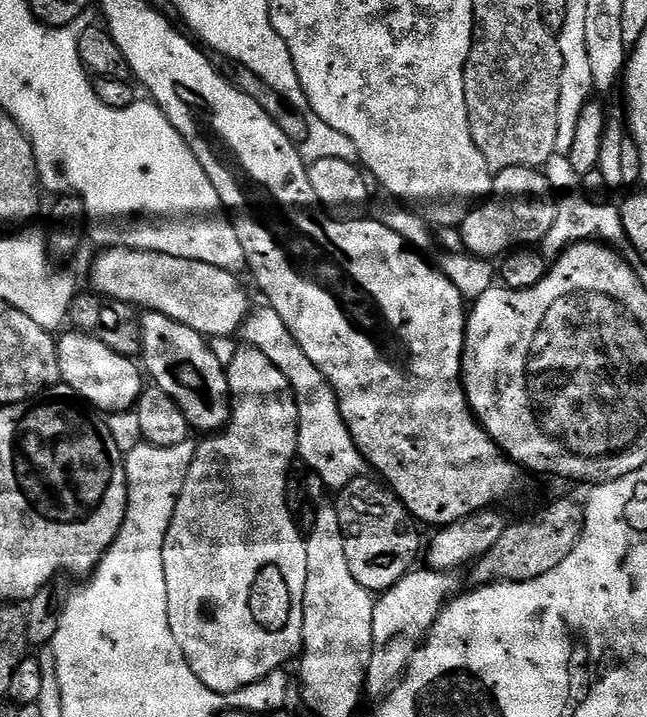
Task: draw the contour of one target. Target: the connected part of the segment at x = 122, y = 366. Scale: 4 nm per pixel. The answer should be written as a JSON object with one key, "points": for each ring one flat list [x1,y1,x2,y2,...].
{"points":[[61,335,58,340,58,358,63,383,68,383,81,396,77,397,93,409,103,410,105,413,129,411,139,400,142,391,140,372,136,369,137,361,110,350,110,346,98,342,98,338,75,335]]}

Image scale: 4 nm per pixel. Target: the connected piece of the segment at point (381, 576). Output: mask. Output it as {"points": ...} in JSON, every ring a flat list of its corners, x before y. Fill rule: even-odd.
{"points":[[361,474,350,481,346,487,339,489,340,496,334,501,334,507,338,514,338,522,342,526,342,538,346,546,346,562,350,562,350,574,354,574,354,582,373,594,383,594,406,575,413,571,417,563,416,555,421,555,422,540,420,544,420,532,417,521,414,519,407,506,397,498,391,488,385,486,379,479,371,475]]}

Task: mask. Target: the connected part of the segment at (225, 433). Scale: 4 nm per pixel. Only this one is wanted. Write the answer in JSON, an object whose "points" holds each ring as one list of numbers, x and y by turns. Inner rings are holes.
{"points":[[247,346,237,347,234,362,226,365,226,371,232,416,223,430,197,443,194,462,186,474,162,550,170,630,178,646,182,646,190,670,194,670,210,690,222,693,236,692,266,678,266,674,275,668,284,668,287,660,301,651,308,573,306,540,302,532,300,536,288,509,288,467,292,459,297,459,300,443,298,406,290,382,286,374,262,354,262,350],[271,564,276,564,284,572,295,609,288,632,276,632,276,636,272,636,272,632,260,632,244,604,249,601,250,588,259,572]]}

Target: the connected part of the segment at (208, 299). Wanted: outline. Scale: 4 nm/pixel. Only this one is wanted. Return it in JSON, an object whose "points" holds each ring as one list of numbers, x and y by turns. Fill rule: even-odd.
{"points":[[108,246,104,253,92,264,92,284,97,293,121,300,140,310,161,312,186,326,205,338,213,336,235,337,241,324,250,314,248,308,248,292,240,285,241,277,234,272,218,270,218,266,210,266,206,262,194,262,186,258,174,258,170,254,157,252,139,252,137,248]]}

